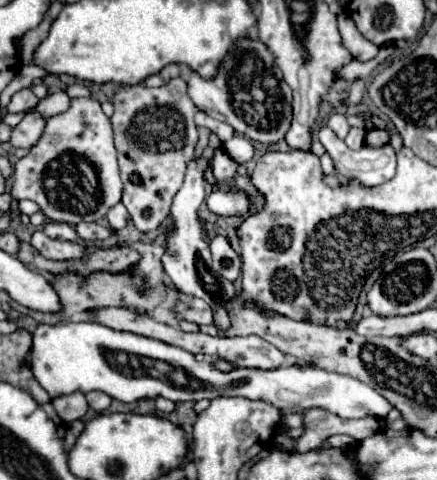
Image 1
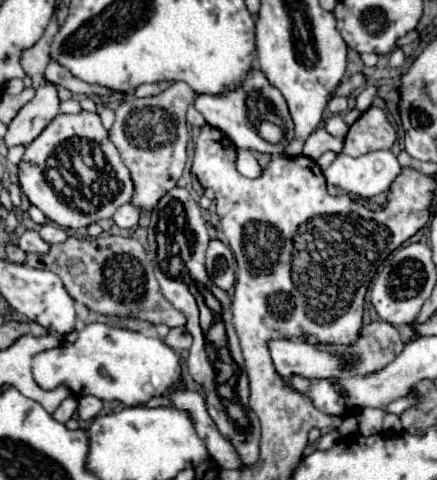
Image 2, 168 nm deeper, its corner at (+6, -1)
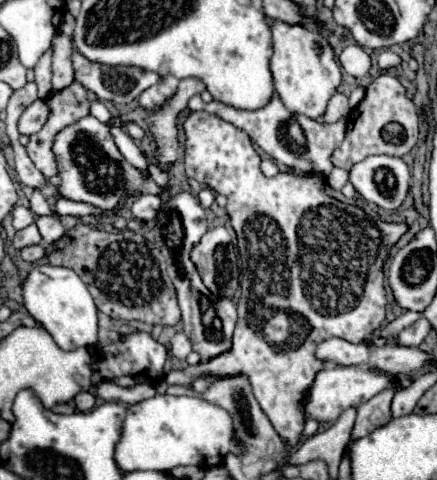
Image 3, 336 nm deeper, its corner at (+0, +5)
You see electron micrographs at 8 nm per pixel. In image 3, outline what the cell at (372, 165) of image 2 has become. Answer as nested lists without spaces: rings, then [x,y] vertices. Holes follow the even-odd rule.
[[[368,156],[352,166],[350,182],[364,200],[396,212],[410,190],[410,170],[402,158]]]

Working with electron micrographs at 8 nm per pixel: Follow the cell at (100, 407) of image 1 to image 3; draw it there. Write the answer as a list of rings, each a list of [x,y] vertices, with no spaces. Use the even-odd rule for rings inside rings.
[[[80,392],[80,394],[76,394],[76,398],[74,398],[74,404],[76,404],[76,408],[78,408],[80,412],[92,410],[92,408],[94,408],[94,402],[96,402],[96,396],[90,394],[90,392]]]

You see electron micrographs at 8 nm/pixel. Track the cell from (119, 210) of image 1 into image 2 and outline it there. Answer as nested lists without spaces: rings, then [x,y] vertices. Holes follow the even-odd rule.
[[[124,204],[124,206],[120,206],[120,208],[114,212],[112,220],[114,220],[114,224],[120,226],[120,228],[132,228],[132,226],[138,224],[140,214],[138,214],[138,210],[134,210],[134,206]]]

